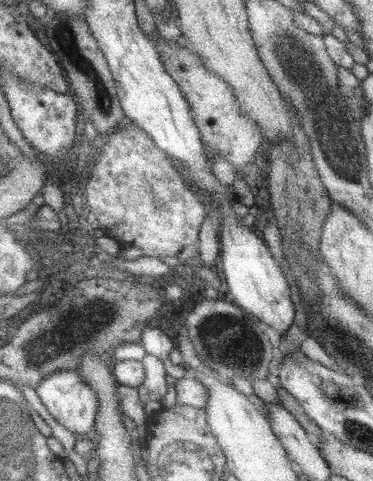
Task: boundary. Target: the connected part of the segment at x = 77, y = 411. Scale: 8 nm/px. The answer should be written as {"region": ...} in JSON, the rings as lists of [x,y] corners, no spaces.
{"region":[[[77,369],[57,371],[49,375],[40,387],[37,387],[36,392],[47,411],[73,435],[77,435],[77,438],[84,437],[86,433],[90,433],[95,428],[100,400],[96,391],[83,379]]]}

